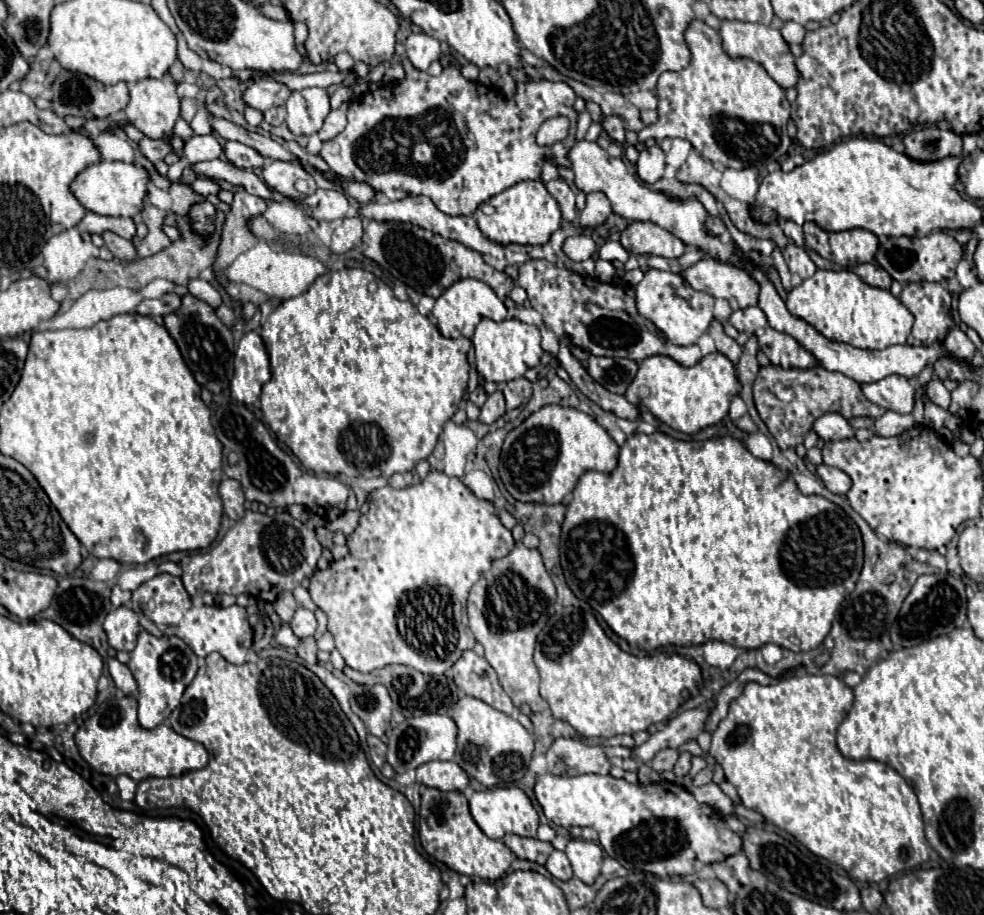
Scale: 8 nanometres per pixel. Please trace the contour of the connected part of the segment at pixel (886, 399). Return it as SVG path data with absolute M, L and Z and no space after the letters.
M890 375L882 381L862 385L862 391L872 403L876 403L888 411L906 415L906 413L912 413L912 409L914 409L916 387L906 377Z

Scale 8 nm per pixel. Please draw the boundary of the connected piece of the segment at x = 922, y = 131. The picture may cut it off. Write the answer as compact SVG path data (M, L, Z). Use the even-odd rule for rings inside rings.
M918 125L914 131L902 137L904 153L920 163L940 161L944 157L956 157L962 153L962 135L950 129L938 129L934 125Z

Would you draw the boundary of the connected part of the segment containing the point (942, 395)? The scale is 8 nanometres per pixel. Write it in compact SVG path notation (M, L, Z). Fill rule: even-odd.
M936 377L927 384L926 395L932 403L936 403L936 405L940 405L940 407L944 407L944 409L950 404L950 392L942 385L942 381L936 379Z

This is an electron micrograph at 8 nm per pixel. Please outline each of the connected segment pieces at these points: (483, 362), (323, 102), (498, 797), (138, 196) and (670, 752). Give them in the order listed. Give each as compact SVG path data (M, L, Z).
M484 319L476 325L472 335L472 345L476 353L476 371L484 381L506 383L518 379L526 373L526 369L540 363L542 347L540 347L540 331L534 325L522 323L518 319L504 319L500 323L492 319Z
M320 87L294 91L286 99L286 109L288 129L294 135L312 135L322 127L326 115L330 113L328 91Z
M504 787L504 789L486 789L476 791L468 799L470 813L476 821L476 825L490 837L490 839L502 839L506 833L514 833L520 837L536 837L538 829L538 813L532 807L532 801L528 795L518 787Z
M100 161L78 173L70 185L70 191L84 205L86 211L110 217L134 217L136 213L142 211L146 187L148 187L146 169L122 161Z
M664 749L664 751L660 751L660 753L652 759L650 767L652 767L654 771L658 771L658 773L662 773L662 771L672 771L672 767L674 767L676 761L678 761L678 751L676 751L676 749Z

